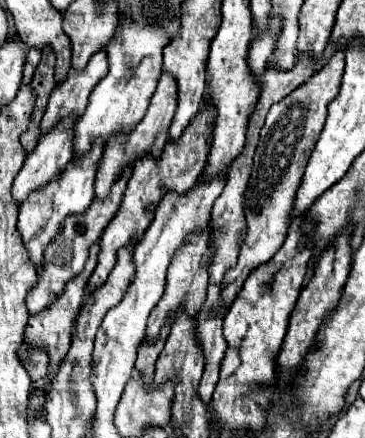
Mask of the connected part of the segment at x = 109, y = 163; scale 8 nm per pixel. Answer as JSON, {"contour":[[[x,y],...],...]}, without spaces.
{"contour":[[[162,73],[160,81],[158,81],[158,87],[156,87],[154,95],[150,99],[150,107],[148,107],[146,115],[142,117],[142,121],[138,123],[138,127],[134,127],[134,131],[130,131],[130,135],[114,135],[114,139],[108,139],[106,151],[104,151],[104,157],[100,161],[100,169],[98,169],[98,175],[96,175],[96,185],[94,185],[98,199],[104,199],[110,193],[112,183],[122,173],[122,167],[132,165],[136,159],[140,159],[146,153],[146,149],[152,155],[162,153],[168,129],[170,129],[170,119],[174,119],[174,107],[178,105],[176,95],[178,95],[178,87],[174,87],[174,79],[170,79],[170,75],[166,75],[166,73]]]}

